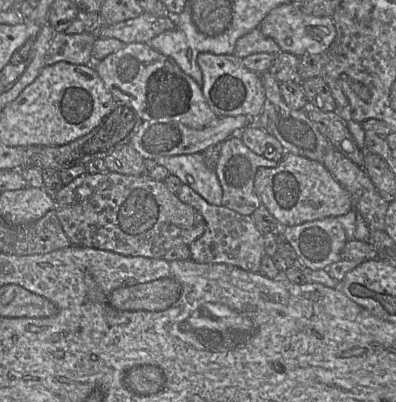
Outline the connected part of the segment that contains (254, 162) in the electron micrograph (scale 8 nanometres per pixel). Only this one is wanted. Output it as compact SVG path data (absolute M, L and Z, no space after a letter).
M232 135L222 143L215 172L223 190L222 205L242 215L252 215L261 206L261 201L254 190L255 174L260 167L274 168L280 161L268 160L250 150L239 135Z

